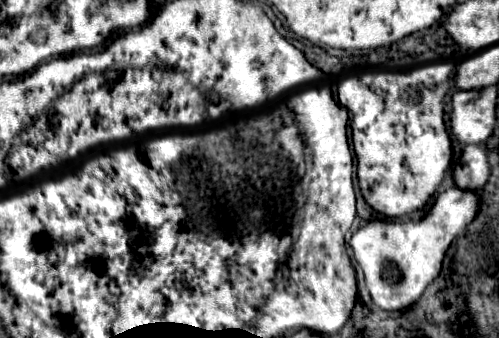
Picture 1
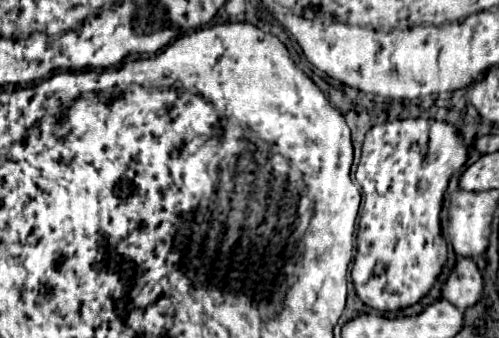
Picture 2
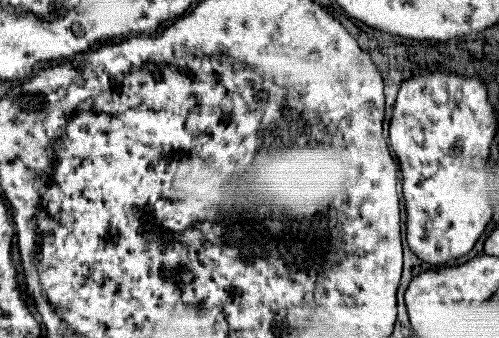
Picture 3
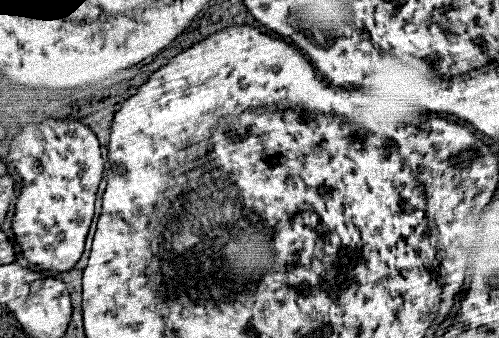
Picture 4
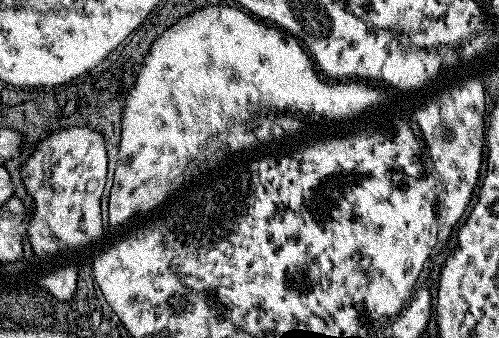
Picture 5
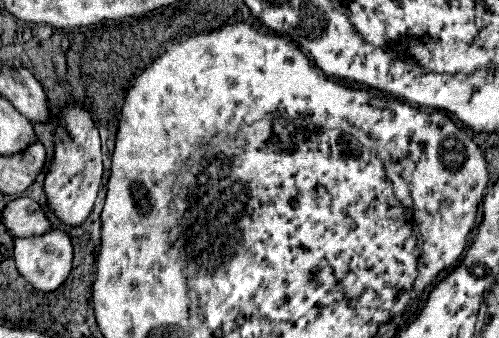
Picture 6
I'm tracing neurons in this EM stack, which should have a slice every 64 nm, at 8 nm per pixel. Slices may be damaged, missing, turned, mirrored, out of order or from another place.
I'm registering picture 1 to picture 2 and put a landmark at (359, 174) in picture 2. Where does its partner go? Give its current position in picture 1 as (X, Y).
(341, 93)

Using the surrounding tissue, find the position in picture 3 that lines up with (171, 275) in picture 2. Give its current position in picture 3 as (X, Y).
(219, 248)

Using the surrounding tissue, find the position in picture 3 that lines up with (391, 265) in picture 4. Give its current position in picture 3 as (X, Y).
(95, 220)

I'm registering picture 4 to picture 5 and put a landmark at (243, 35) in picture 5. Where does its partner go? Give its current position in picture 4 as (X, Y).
(257, 55)

